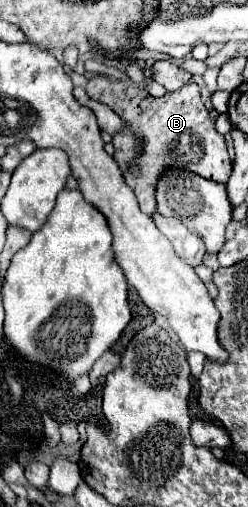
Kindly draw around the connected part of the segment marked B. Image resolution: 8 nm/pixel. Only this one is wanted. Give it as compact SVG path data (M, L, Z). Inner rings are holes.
M93 77L93 79L89 79L85 91L91 99L109 105L119 117L123 117L127 121L127 129L112 137L113 157L117 159L117 163L119 163L119 167L121 167L121 171L127 179L127 185L133 189L143 213L153 215L153 211L155 211L155 183L157 183L159 173L163 171L163 165L171 165L171 167L175 165L175 167L189 169L189 171L193 171L193 173L197 173L205 179L215 181L215 183L225 183L229 179L231 159L229 159L229 153L227 153L227 143L225 143L223 135L219 135L215 131L215 121L209 117L203 101L201 101L197 83L191 81L189 85L183 85L179 91L165 93L165 97L151 97L145 87L139 87L133 81L109 81L105 77ZM136 136L141 136L144 140L143 157L139 157L135 145Z

